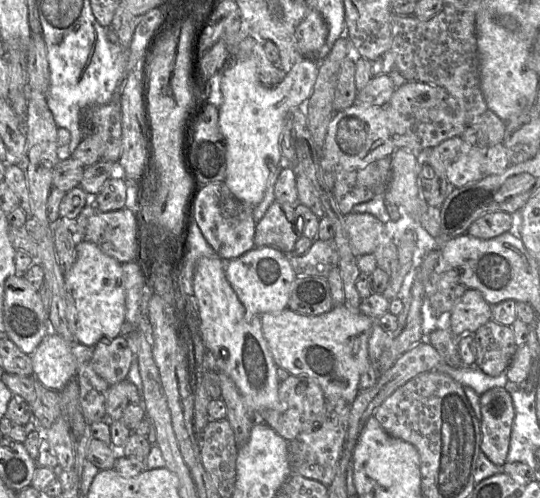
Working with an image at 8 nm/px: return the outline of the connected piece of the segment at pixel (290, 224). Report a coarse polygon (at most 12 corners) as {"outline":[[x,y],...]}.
{"outline":[[275,199],[255,224],[254,245],[293,253],[294,205]]}

